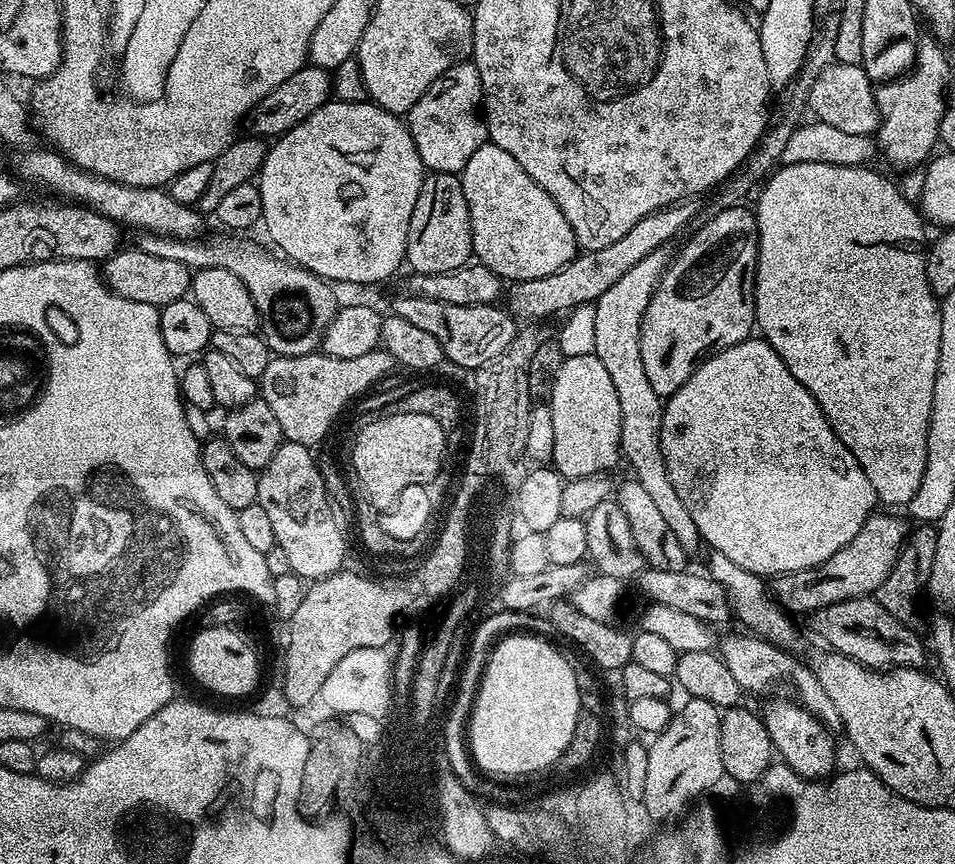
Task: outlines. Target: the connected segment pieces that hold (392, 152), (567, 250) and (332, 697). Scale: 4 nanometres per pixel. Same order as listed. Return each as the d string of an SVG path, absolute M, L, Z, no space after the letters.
M332 98L327 104L323 104L310 118L298 122L290 131L275 141L276 144L267 149L264 154L264 164L258 173L258 187L262 194L262 228L268 231L268 236L281 248L283 253L292 263L300 265L308 272L320 276L323 280L340 284L380 284L388 280L400 264L405 263L406 238L410 230L410 214L414 214L414 202L418 202L418 194L422 190L422 182L426 175L426 169L418 150L414 146L414 138L408 132L408 125L397 113L387 112L371 102L355 104L354 102L342 102Z
M486 142L481 148L474 150L474 154L470 154L470 162L466 162L466 166L463 172L459 173L459 177L470 210L472 255L479 263L486 265L490 270L494 270L494 274L498 274L501 281L515 282L517 280L546 278L546 274L554 274L558 270L562 270L562 266L566 266L578 255L576 235L570 226L570 222L566 222L566 214L562 214L562 210L558 210L558 202L554 202L554 198L550 198L550 194L546 194L546 190L542 190L542 186L538 186L538 182L534 182L534 178L530 178L530 174L526 174L526 170L522 170L522 166L518 166L518 162L514 162L514 158L510 158L510 154L506 154L506 150L502 150L497 144Z
M359 648L346 654L346 658L330 670L319 694L319 699L324 700L325 706L332 711L329 713L344 716L370 714L383 721L392 708L392 660L388 654L388 648Z

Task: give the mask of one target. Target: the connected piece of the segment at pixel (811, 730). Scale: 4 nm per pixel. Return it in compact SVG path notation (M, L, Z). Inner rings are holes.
M792 698L787 699L772 700L765 706L764 712L762 711L762 719L770 736L775 755L779 757L783 764L790 766L790 770L801 780L823 781L825 778L831 777L837 767L837 765L835 766L836 744L832 741L833 733L825 728L823 722L816 715L807 712L803 704Z

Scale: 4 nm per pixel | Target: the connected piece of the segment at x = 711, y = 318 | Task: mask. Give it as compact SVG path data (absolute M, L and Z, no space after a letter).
M744 207L723 210L706 226L688 236L684 249L671 257L646 306L640 327L642 367L646 369L650 386L654 386L654 394L662 398L676 393L717 346L729 348L753 335L756 328L756 267L760 235L755 211Z

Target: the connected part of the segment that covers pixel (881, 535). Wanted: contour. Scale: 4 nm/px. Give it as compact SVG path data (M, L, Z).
M873 514L868 517L862 530L858 530L858 534L854 534L854 538L850 538L850 542L846 542L838 554L830 554L826 562L806 570L784 572L771 577L772 596L779 600L781 608L789 614L811 614L820 608L834 606L834 602L872 596L882 586L882 582L886 582L894 562L904 549L909 532L909 525L904 525L898 517Z

